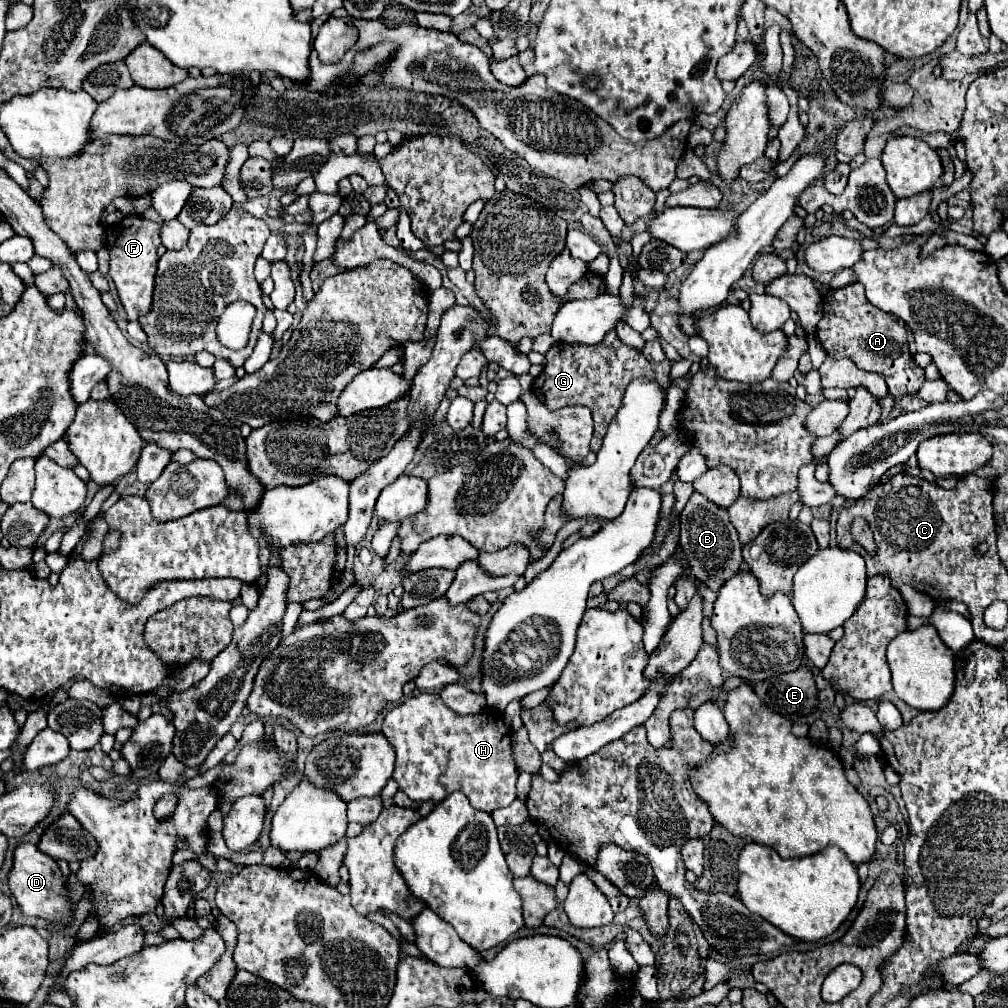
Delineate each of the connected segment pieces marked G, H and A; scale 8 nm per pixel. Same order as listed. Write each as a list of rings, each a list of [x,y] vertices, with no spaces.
[[[608,332],[606,338],[596,346],[584,346],[584,344],[554,344],[546,354],[546,366],[542,374],[534,380],[534,394],[550,408],[564,408],[564,406],[588,406],[592,410],[594,418],[594,436],[592,444],[602,444],[604,432],[618,412],[622,404],[622,396],[626,386],[632,378],[646,376],[646,378],[658,378],[666,382],[668,378],[668,364],[666,362],[650,362],[642,356],[640,350],[630,348],[620,342],[616,332]]]
[[[424,692],[392,708],[384,718],[382,732],[396,750],[396,766],[392,778],[398,784],[398,790],[402,790],[410,800],[432,800],[434,804],[438,804],[454,790],[460,790],[468,796],[470,804],[476,810],[484,812],[492,812],[514,802],[518,770],[512,758],[512,730],[506,726],[502,712],[484,708],[480,714],[460,716],[456,712],[450,712],[450,708],[442,704],[438,694]]]
[[[860,282],[824,294],[824,310],[826,320],[818,322],[816,338],[832,360],[840,360],[842,356],[852,358],[860,370],[884,376],[886,386],[894,398],[912,394],[924,384],[924,370],[912,360],[912,354],[908,352],[906,324],[868,304]]]

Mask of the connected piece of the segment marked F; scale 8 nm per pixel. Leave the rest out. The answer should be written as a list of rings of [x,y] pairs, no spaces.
[[[140,216],[124,218],[120,232],[108,230],[108,250],[110,250],[110,278],[118,288],[120,302],[128,314],[128,320],[138,320],[138,316],[150,312],[152,294],[154,294],[154,274],[158,264],[158,246],[160,246],[160,224],[144,220]]]

